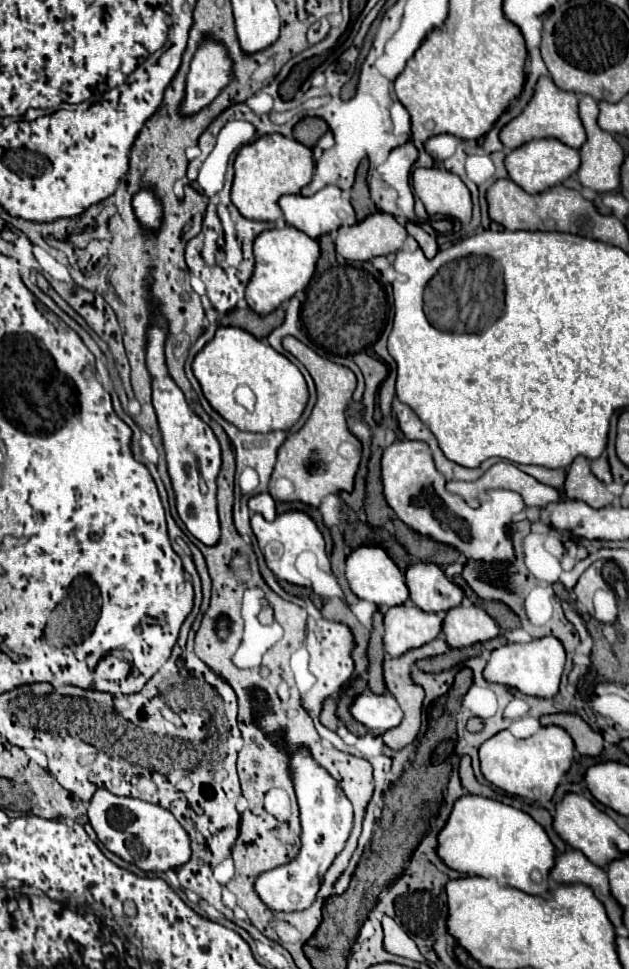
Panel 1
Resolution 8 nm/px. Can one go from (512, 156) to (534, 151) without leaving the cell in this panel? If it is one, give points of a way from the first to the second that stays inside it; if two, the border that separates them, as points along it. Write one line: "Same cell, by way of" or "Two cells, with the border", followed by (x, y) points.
Same cell, by way of (524, 157)

